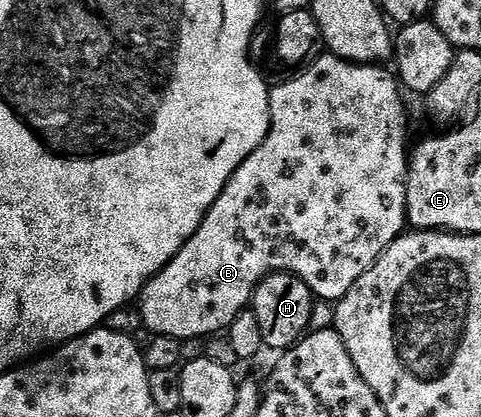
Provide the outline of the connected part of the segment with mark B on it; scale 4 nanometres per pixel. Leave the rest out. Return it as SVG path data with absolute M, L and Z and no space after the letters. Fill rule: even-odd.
M325 53L306 72L302 72L296 78L281 81L280 86L273 85L268 95L270 104L270 116L272 127L268 130L266 140L253 152L230 176L226 188L214 200L214 204L208 209L208 214L202 220L198 232L186 240L186 244L144 286L138 299L138 305L142 312L144 327L150 329L156 335L170 336L181 340L187 338L207 339L209 336L219 335L227 331L228 325L240 315L243 310L249 309L252 293L256 291L256 285L267 278L269 274L292 274L302 279L312 289L317 299L325 298L329 304L335 304L354 288L358 276L365 274L371 266L382 256L386 247L401 234L405 233L408 221L408 159L410 157L410 142L408 146L408 114L404 111L404 102L400 99L402 87L397 75L391 69L380 64L361 64L359 62L347 62L344 58L337 58L335 54Z

